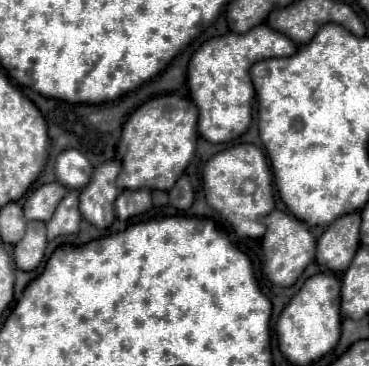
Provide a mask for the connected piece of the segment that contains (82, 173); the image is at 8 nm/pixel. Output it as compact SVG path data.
M66 149L56 157L54 173L66 189L82 189L92 175L92 165L78 149Z

